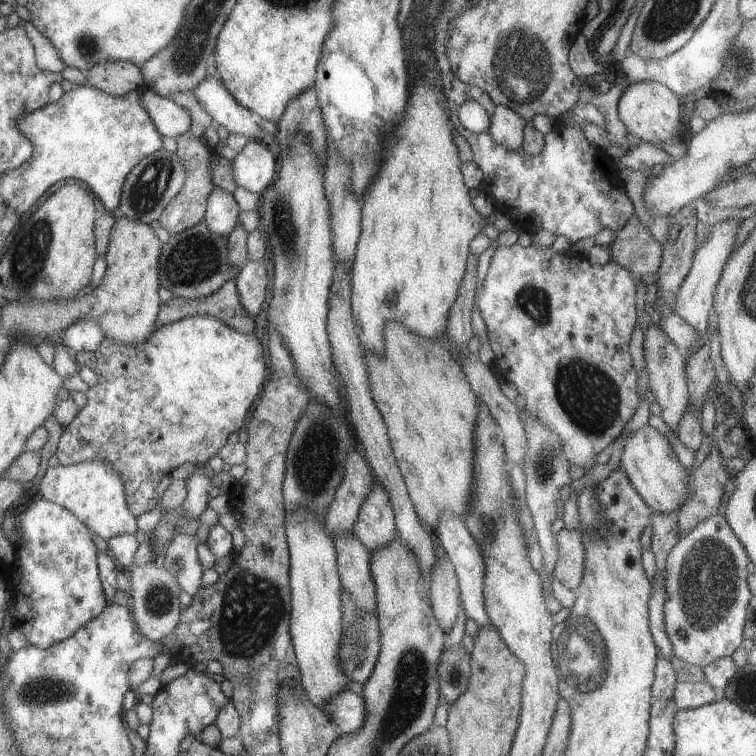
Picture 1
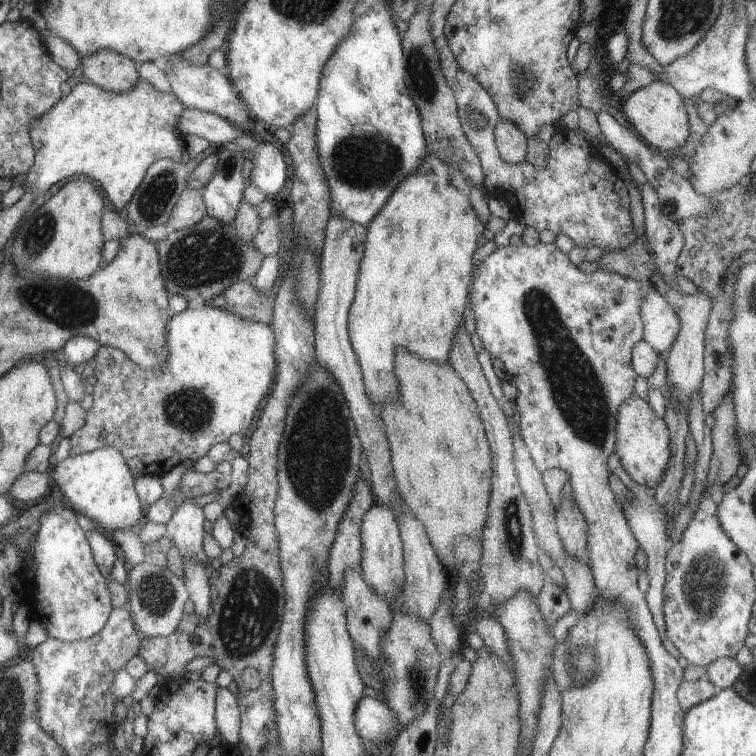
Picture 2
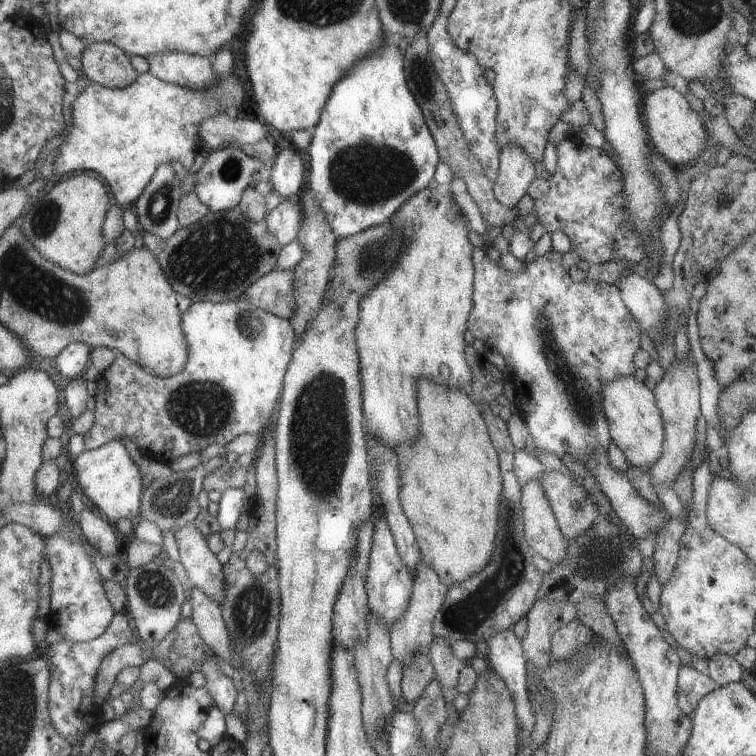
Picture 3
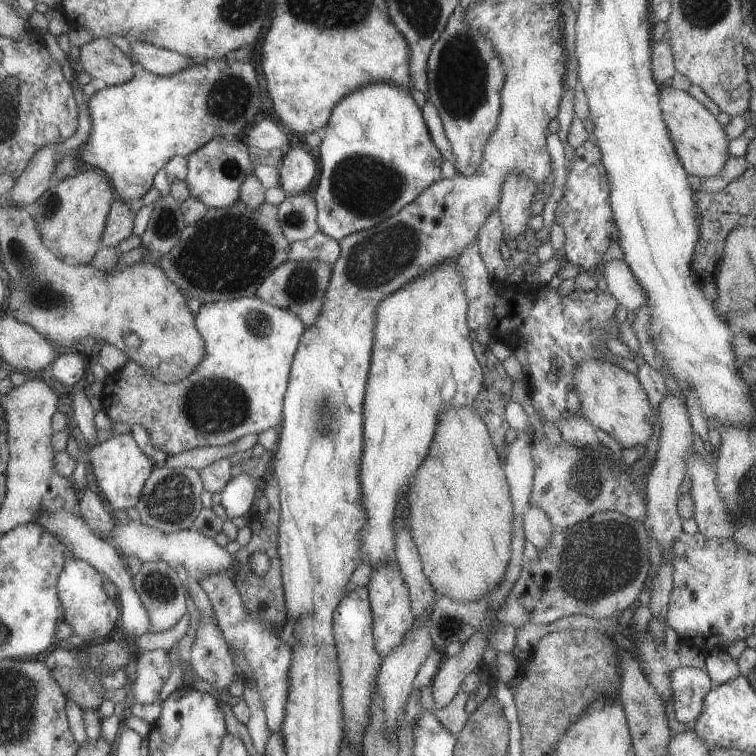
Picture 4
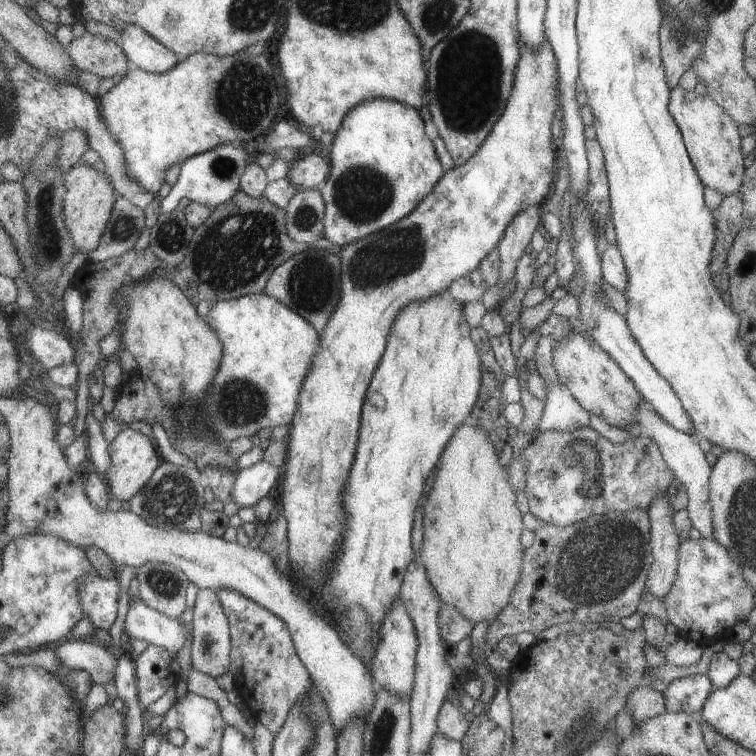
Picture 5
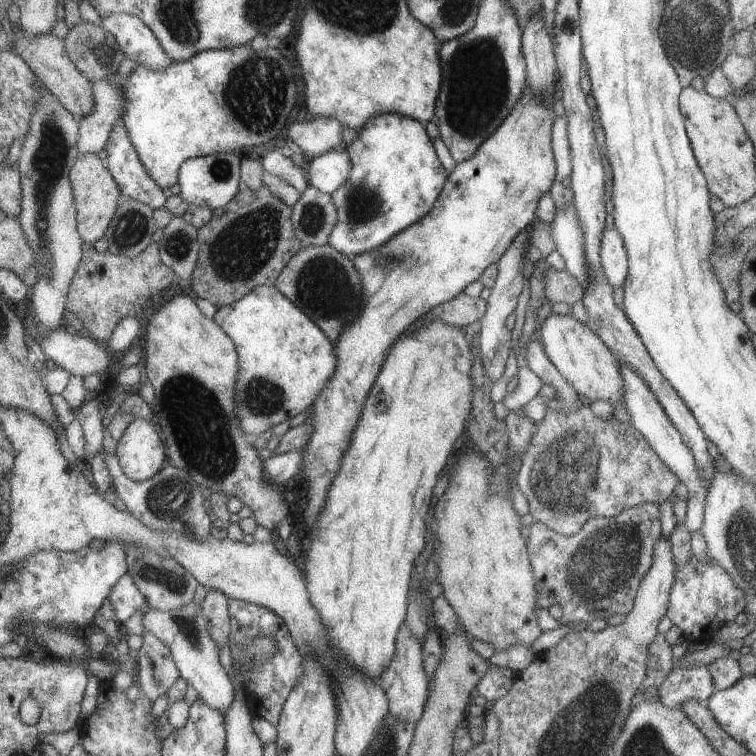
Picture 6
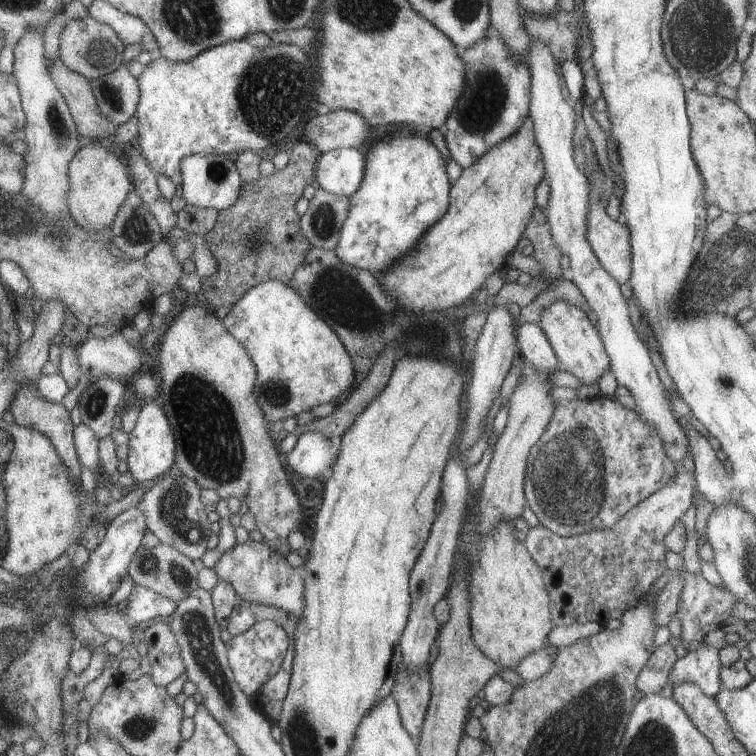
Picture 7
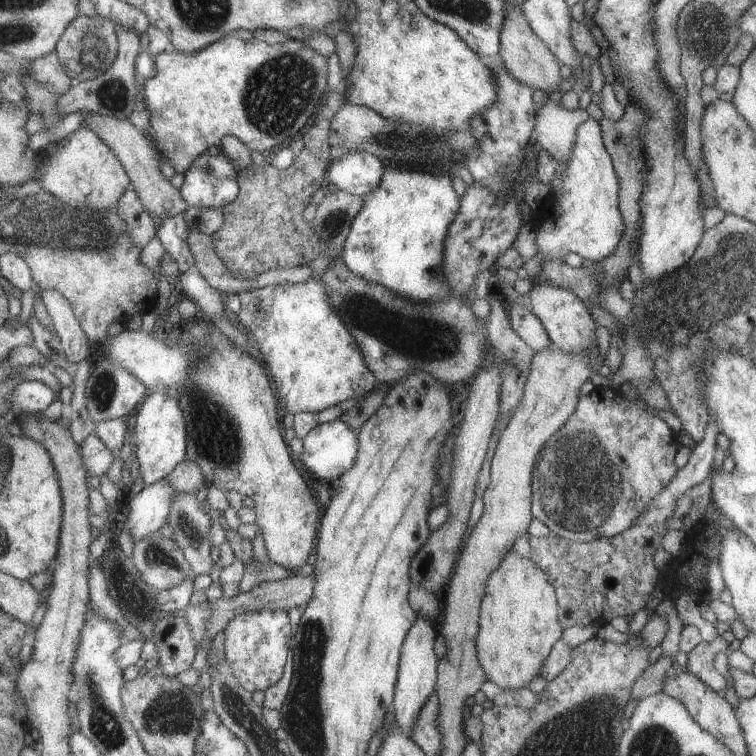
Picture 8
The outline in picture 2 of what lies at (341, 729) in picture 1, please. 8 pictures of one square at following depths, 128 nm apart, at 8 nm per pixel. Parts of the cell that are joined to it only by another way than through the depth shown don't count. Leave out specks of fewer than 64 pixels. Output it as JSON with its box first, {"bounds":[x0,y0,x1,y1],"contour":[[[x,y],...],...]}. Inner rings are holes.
{"bounds":[354,697,399,743],"contour":[[[361,697],[354,708],[355,732],[372,743],[391,743],[399,734],[390,708],[377,698]]]}

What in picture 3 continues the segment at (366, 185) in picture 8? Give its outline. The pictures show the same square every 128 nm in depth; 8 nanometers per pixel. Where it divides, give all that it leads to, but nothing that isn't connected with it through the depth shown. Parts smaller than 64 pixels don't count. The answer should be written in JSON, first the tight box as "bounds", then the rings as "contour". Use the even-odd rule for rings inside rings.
{"bounds":[268,150,307,198],"contour":[[[276,150],[275,153],[268,183],[282,198],[296,198],[305,186],[303,185],[303,176],[307,174],[305,164],[295,150]]]}

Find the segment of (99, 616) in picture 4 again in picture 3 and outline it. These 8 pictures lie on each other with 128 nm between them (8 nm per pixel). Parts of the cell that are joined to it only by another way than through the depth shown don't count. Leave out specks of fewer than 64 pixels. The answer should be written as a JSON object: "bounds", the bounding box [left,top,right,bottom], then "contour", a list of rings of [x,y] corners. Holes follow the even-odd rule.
{"bounds":[42,527,115,643],"contour":[[[69,527],[60,528],[42,539],[43,556],[51,570],[49,611],[46,616],[48,624],[62,639],[74,643],[88,641],[103,634],[115,612],[104,593],[101,575],[84,547],[84,540]]]}

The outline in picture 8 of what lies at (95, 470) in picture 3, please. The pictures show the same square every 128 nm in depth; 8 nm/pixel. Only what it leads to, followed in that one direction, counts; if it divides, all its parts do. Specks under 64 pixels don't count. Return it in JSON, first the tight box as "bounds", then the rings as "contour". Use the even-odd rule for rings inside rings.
{"bounds":[132,393,185,485],"contour":[[[149,393],[140,405],[135,414],[135,427],[132,428],[136,440],[135,458],[139,465],[139,477],[145,485],[151,485],[167,476],[185,459],[185,420],[173,393]]]}

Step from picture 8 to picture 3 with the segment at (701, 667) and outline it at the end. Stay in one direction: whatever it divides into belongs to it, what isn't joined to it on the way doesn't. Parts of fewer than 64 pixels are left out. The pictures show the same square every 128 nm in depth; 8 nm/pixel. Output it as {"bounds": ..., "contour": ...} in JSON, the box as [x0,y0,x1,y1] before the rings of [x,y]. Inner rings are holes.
{"bounds":[676,665,716,716],"contour":[[[681,665],[676,682],[676,697],[681,712],[691,716],[699,699],[716,687],[709,675],[701,674],[693,667]]]}

